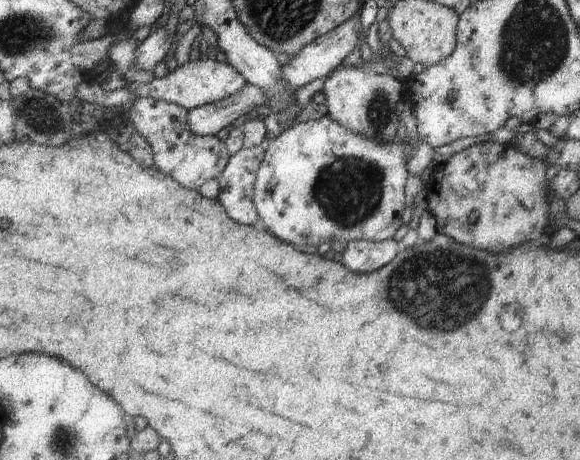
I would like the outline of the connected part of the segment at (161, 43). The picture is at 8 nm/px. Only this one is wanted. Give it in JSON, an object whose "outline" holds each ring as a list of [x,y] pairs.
{"outline":[[[165,28],[148,35],[135,51],[136,68],[153,71],[155,66],[167,57],[169,47],[173,47],[175,37],[179,39],[175,32],[169,33]]]}

